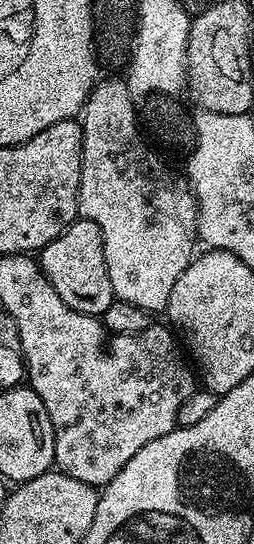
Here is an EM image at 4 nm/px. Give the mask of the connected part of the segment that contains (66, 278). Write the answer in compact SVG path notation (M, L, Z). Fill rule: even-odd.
M80 218L63 230L45 248L40 249L39 263L47 282L55 286L55 294L85 316L101 317L114 300L111 278L107 274L107 262L103 250L103 234L99 226Z

